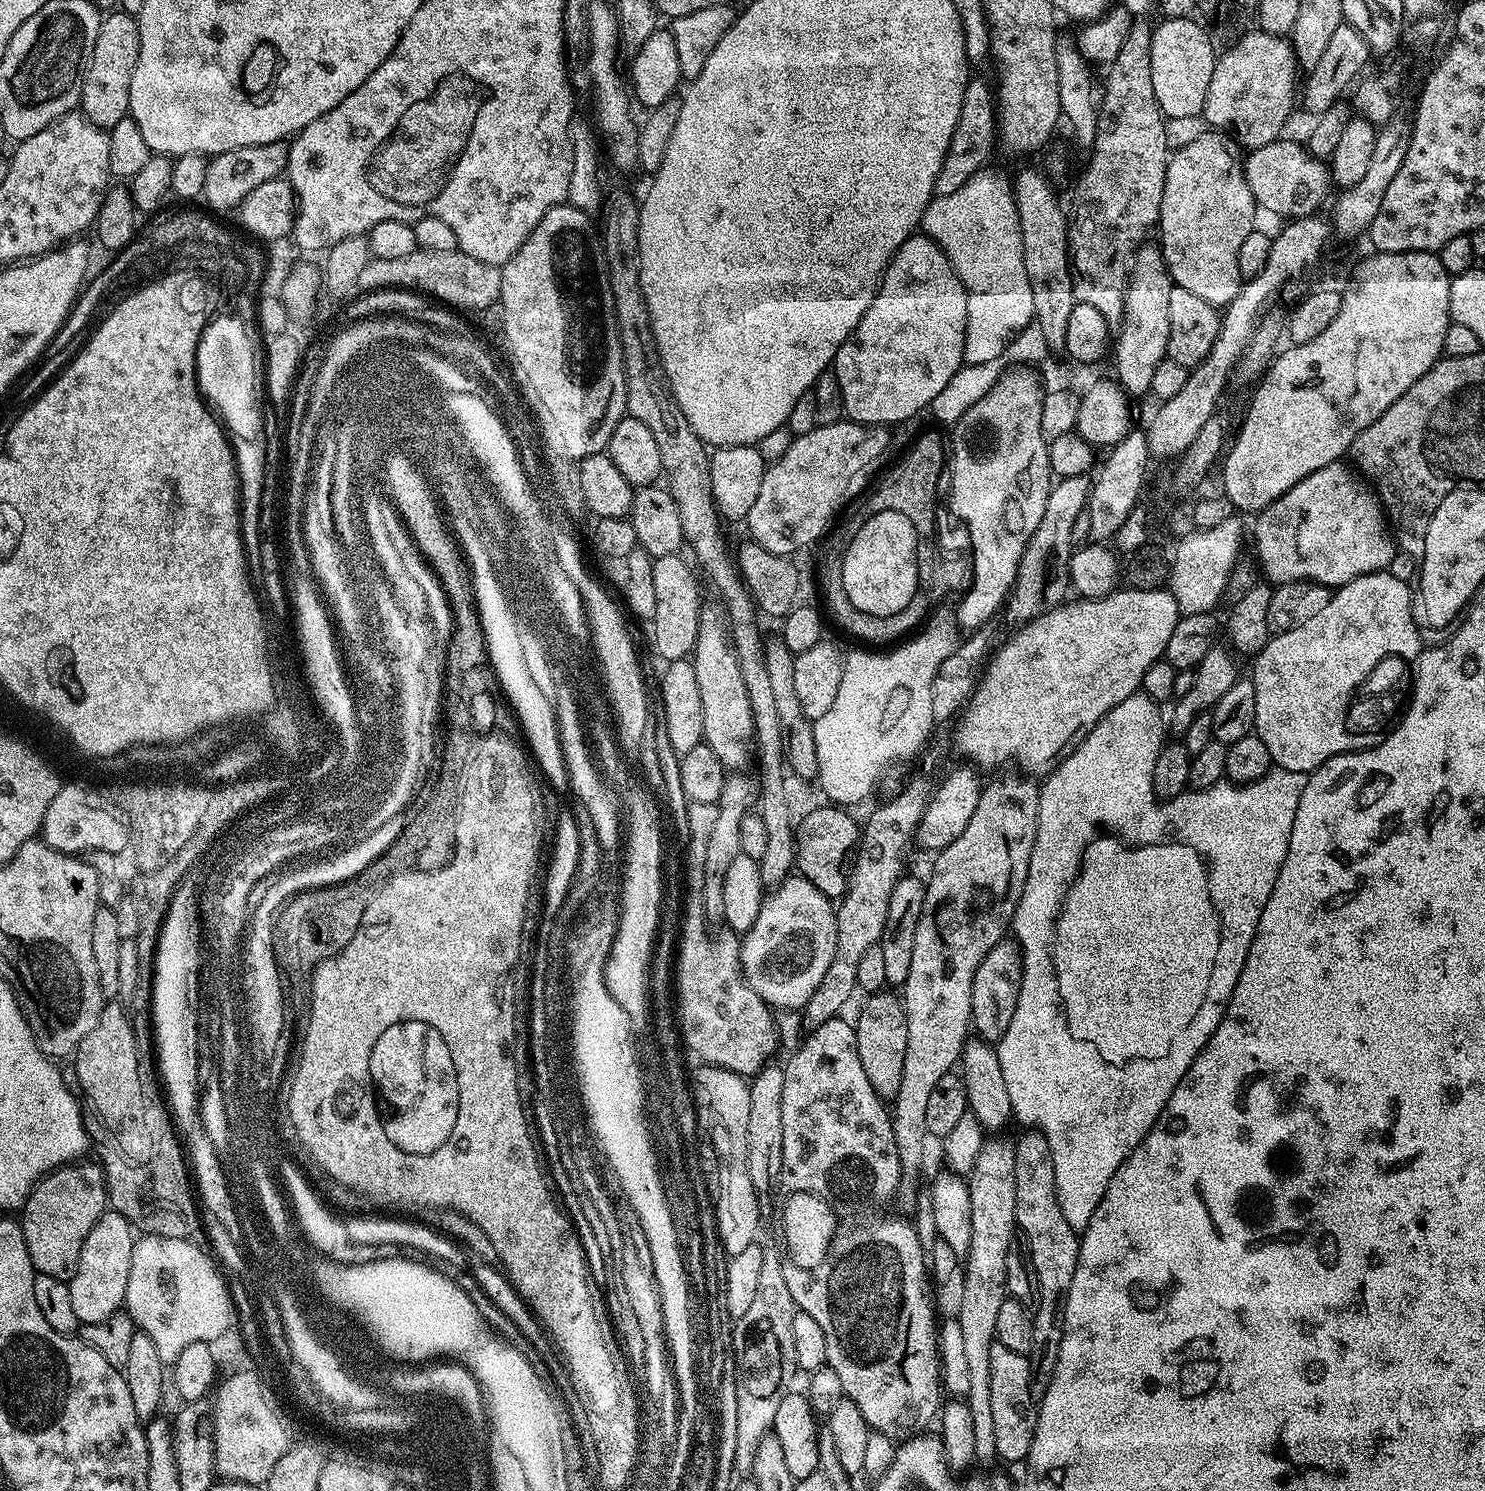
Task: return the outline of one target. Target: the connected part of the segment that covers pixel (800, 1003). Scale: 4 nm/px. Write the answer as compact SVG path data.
M793 874L765 899L754 926L739 941L743 980L773 1009L803 1009L834 959L837 909L810 881Z

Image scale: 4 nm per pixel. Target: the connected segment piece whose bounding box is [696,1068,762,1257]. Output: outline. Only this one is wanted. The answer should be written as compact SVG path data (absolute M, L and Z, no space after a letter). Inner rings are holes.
M708 1068L700 1075L699 1097L696 1101L698 1120L708 1124L708 1132L713 1136L714 1147L720 1165L720 1186L714 1196L716 1209L716 1234L720 1237L720 1247L729 1257L742 1254L742 1250L753 1247L761 1235L762 1217L758 1210L758 1198L750 1182L744 1149L744 1131L750 1119L749 1081L725 1068Z

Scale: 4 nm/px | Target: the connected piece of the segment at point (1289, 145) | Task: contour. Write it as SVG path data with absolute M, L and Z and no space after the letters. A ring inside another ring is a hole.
M1277 138L1266 146L1253 148L1243 161L1244 176L1257 205L1276 216L1299 218L1311 216L1328 196L1330 172L1323 161L1313 158L1303 143Z

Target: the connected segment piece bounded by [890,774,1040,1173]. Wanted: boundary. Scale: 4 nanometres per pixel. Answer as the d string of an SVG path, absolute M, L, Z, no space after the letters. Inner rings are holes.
M1019 774L1020 776L1000 776L997 780L992 780L983 785L978 802L978 810L974 810L974 818L970 818L970 826L950 842L950 846L939 849L935 853L936 861L932 864L932 873L926 876L924 889L926 898L922 902L922 914L918 918L918 930L914 930L914 954L910 961L910 974L906 974L906 982L902 985L902 999L904 1002L904 1013L906 1014L906 1066L902 1066L902 1086L898 1086L898 1094L891 1109L892 1129L894 1130L894 1142L898 1146L898 1158L900 1167L905 1173L912 1172L915 1168L920 1168L924 1164L924 1159L931 1152L943 1153L944 1142L941 1137L930 1134L926 1130L926 1102L930 1102L930 1093L938 1082L942 1082L944 1076L953 1071L952 1068L961 1063L964 1055L964 1046L970 1039L970 1025L972 1022L972 1007L970 1006L970 986L974 986L974 970L978 970L978 962L990 954L990 950L1009 935L1012 927L1012 919L1016 913L1018 902L1024 893L1026 886L1026 874L1030 870L1030 854L1034 846L1034 838L1038 830L1038 810L1040 809L1040 784L1031 775Z

